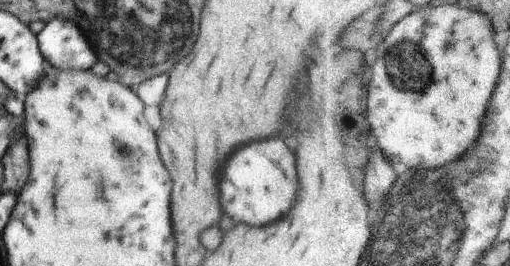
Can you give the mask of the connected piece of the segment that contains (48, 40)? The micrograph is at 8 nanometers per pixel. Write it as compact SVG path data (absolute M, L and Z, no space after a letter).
M53 18L37 38L45 61L56 69L90 70L97 62L97 53L70 18Z

